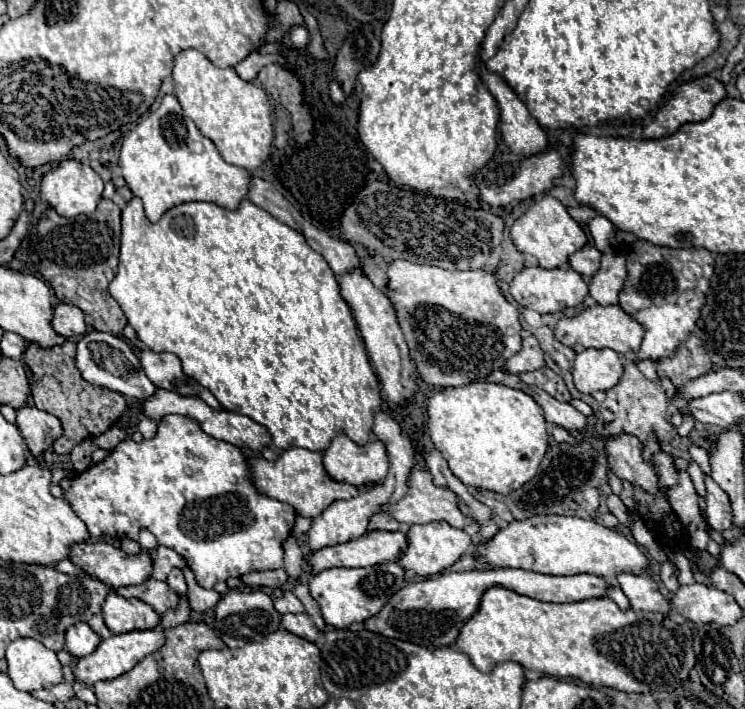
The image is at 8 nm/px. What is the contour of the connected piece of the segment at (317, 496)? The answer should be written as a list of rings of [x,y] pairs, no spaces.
[[[290,448],[276,462],[268,462],[264,458],[250,458],[248,464],[252,470],[254,484],[262,494],[276,498],[280,502],[292,504],[300,516],[308,516],[308,518],[322,514],[322,510],[336,500],[354,498],[362,492],[368,492],[374,486],[374,484],[368,484],[368,486],[354,488],[344,482],[332,482],[332,478],[326,474],[322,466],[322,452],[312,452],[304,448]]]

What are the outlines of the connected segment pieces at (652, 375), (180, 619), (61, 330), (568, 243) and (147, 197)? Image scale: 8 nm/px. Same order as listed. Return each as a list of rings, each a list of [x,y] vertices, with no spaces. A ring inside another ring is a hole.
[[[634,360],[636,362],[636,366],[640,368],[640,372],[648,378],[648,380],[652,380],[652,382],[658,382],[658,378],[656,378],[656,368],[654,368],[654,362],[650,362],[650,360]]]
[[[182,598],[180,600],[180,604],[178,604],[178,608],[174,608],[174,610],[168,610],[166,614],[162,614],[162,626],[164,628],[174,628],[174,626],[180,626],[180,624],[184,624],[186,620],[188,620],[188,614],[190,614],[190,608],[188,608],[188,600],[186,598]]]
[[[56,304],[52,314],[52,328],[64,338],[76,338],[86,332],[84,314],[72,304]]]
[[[544,196],[522,218],[518,218],[514,222],[512,240],[520,252],[538,258],[542,268],[566,266],[568,258],[588,242],[582,226],[568,214],[568,210],[562,206],[562,202],[552,196]]]
[[[166,94],[158,110],[150,112],[124,138],[120,166],[132,194],[142,198],[150,222],[158,222],[166,210],[184,202],[202,200],[234,210],[244,198],[248,198],[248,172],[228,164],[218,154],[212,140],[202,136],[196,124],[182,112],[174,94]]]

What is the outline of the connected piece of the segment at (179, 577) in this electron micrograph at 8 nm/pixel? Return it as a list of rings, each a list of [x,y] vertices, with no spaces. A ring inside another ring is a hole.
[[[172,568],[172,572],[168,574],[168,584],[174,592],[186,596],[186,582],[184,582],[184,574],[180,568]]]

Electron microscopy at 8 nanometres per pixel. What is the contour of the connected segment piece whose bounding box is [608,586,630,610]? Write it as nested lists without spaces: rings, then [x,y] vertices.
[[[612,586],[612,588],[608,590],[608,596],[610,596],[622,610],[630,610],[630,602],[628,602],[626,594],[620,590],[620,586]]]

